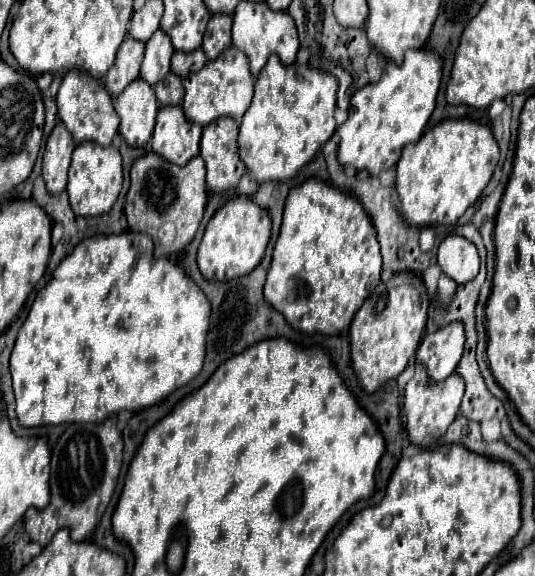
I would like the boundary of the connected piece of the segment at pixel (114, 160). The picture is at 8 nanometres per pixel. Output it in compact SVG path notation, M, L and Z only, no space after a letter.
M84 141L74 149L72 165L68 173L68 195L74 213L78 215L102 215L112 209L122 189L122 157L116 147L100 147L92 141Z

